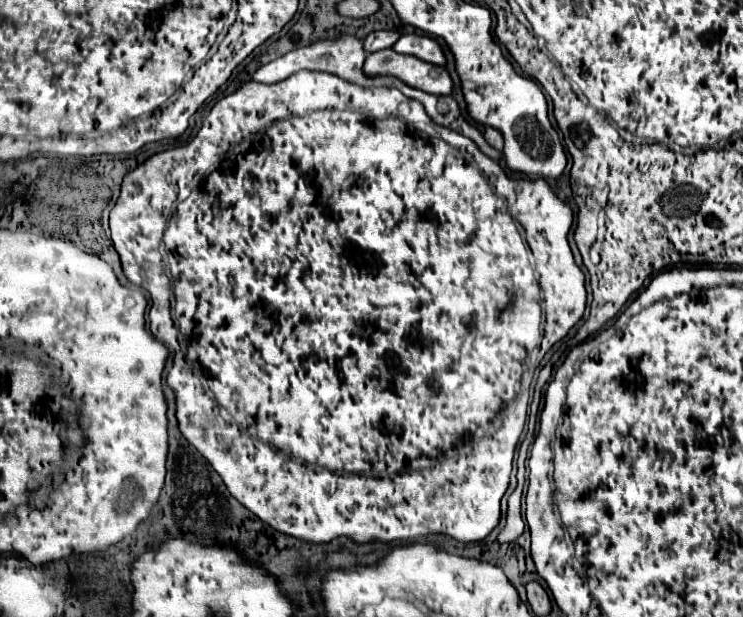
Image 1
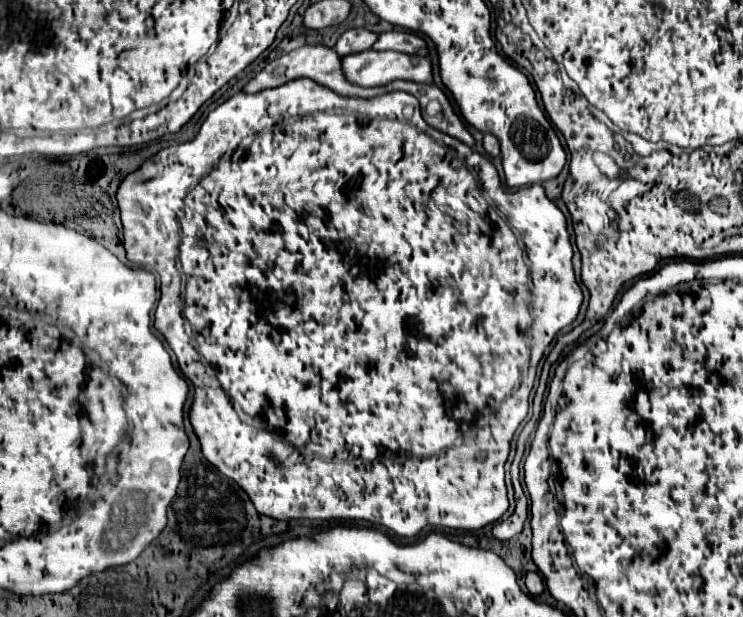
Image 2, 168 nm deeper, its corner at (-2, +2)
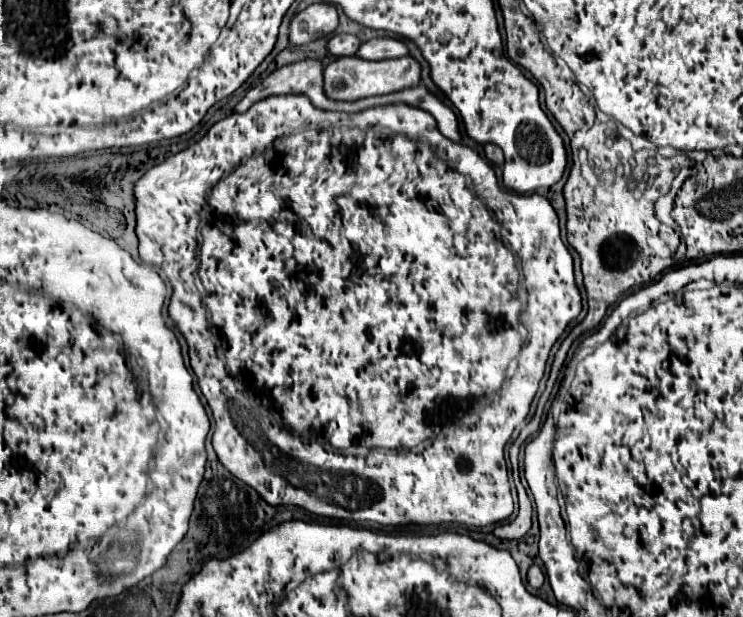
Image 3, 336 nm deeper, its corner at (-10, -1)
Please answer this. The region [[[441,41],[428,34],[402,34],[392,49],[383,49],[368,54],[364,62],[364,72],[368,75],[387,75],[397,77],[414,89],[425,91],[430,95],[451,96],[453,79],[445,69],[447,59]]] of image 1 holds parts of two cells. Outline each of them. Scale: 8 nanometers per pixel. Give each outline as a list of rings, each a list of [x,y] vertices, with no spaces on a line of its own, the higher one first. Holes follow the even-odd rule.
[[[402,34],[393,45],[393,51],[406,56],[417,57],[432,65],[447,65],[441,41],[428,34]]]
[[[393,49],[368,54],[364,72],[397,77],[409,87],[430,95],[451,96],[453,93],[453,79],[445,66],[432,65],[417,57],[396,53]]]

